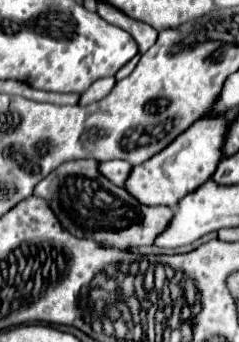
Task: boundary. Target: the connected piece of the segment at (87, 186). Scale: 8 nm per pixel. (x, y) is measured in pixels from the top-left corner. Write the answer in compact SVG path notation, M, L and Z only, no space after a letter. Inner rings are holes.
M71 160L55 168L47 178L35 186L35 196L47 200L61 226L77 236L89 238L99 244L115 246L119 250L133 250L153 244L155 236L165 230L173 218L173 210L167 206L143 206L131 198L123 188L111 184L97 170L97 160Z

